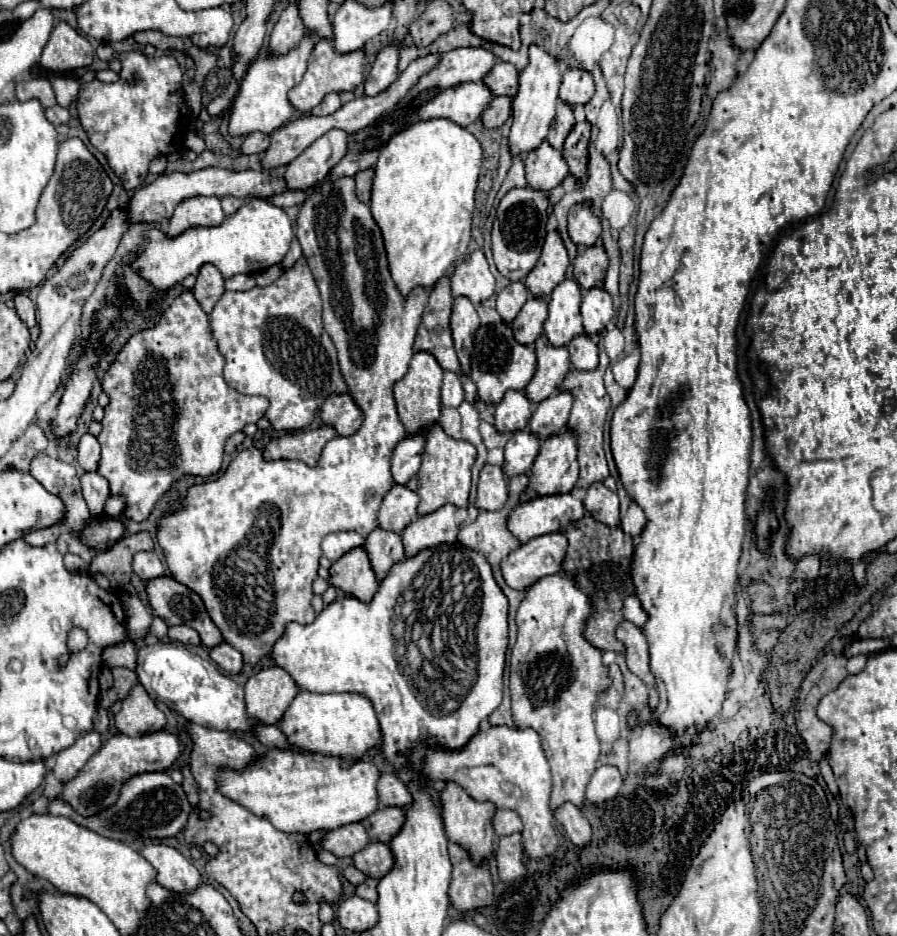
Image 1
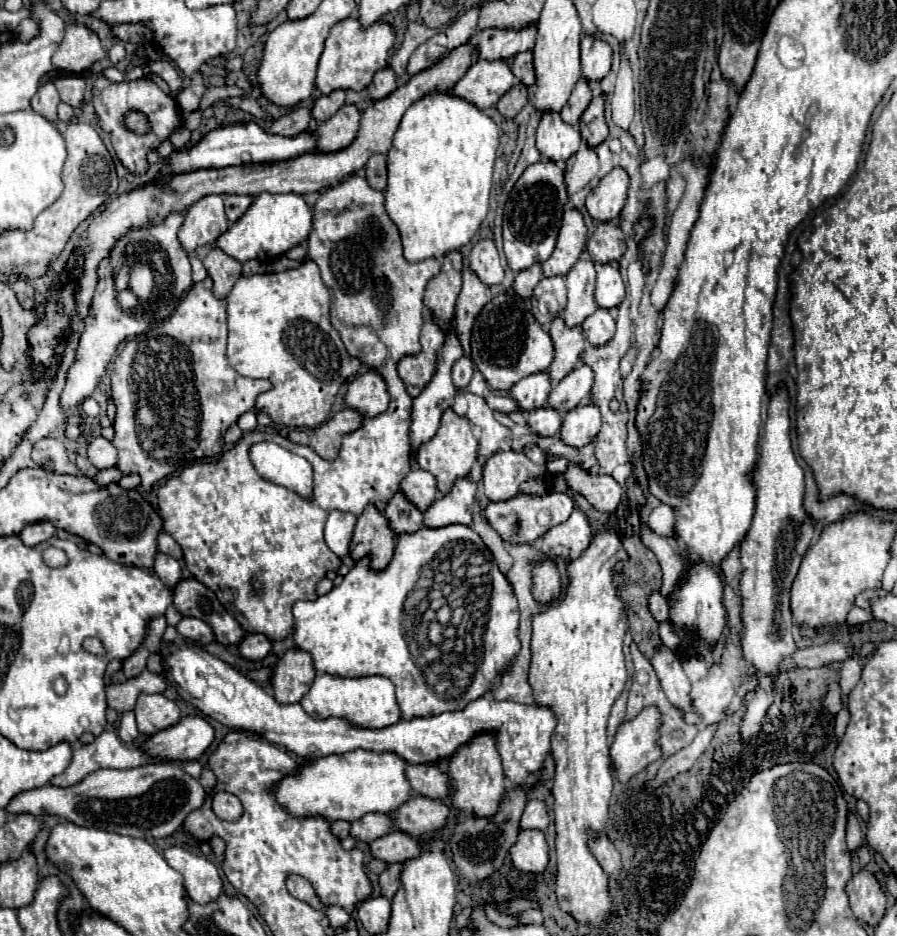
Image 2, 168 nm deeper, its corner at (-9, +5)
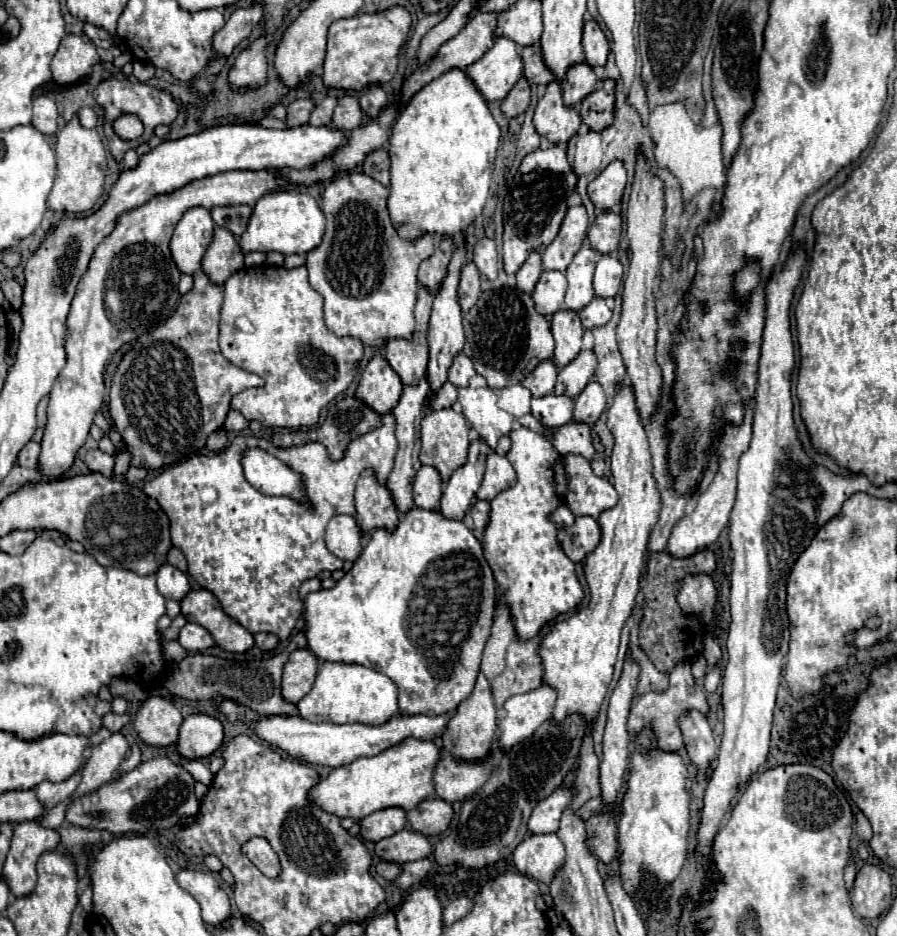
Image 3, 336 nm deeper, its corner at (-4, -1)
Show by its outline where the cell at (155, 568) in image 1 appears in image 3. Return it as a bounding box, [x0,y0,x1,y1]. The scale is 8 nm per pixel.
[157,564,191,602]

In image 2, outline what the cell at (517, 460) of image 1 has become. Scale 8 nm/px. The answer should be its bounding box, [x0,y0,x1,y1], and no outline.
[526,408,562,438]

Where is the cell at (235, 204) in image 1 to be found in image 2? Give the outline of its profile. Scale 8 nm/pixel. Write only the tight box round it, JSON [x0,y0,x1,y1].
[224,194,252,224]

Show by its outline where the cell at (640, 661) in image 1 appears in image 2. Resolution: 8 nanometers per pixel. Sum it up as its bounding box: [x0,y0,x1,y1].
[650,644,700,724]

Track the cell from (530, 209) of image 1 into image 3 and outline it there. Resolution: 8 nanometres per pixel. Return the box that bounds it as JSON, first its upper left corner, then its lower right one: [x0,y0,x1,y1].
[503,144,577,274]

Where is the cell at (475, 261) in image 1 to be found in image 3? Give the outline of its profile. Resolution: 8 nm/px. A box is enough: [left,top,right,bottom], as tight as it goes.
[473,238,497,280]

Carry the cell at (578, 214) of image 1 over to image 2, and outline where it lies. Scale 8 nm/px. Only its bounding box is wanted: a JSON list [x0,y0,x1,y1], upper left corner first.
[586,168,628,222]

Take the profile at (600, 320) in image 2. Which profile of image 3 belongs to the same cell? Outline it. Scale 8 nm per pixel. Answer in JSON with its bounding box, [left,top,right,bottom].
[579,296,611,328]

